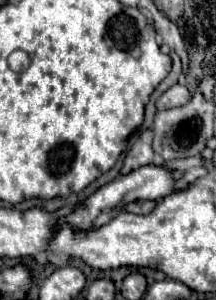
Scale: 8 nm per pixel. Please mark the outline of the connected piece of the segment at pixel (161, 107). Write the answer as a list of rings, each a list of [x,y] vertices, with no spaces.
[[[175,83],[171,89],[167,89],[159,99],[157,99],[157,111],[165,111],[165,109],[173,109],[173,107],[181,107],[191,99],[191,93],[185,85]]]

